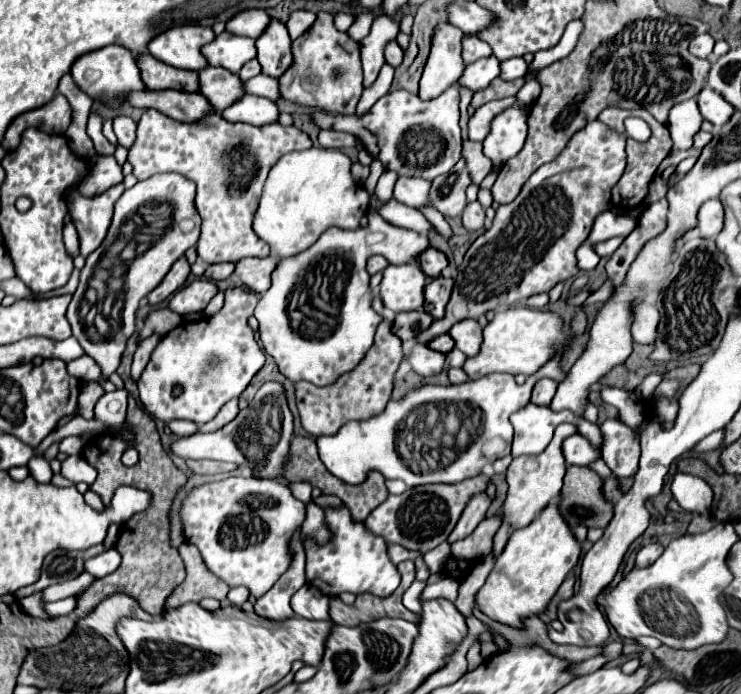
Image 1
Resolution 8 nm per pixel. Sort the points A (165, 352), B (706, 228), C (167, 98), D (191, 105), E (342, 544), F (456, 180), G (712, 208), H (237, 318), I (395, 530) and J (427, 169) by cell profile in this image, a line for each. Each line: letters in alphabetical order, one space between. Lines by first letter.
A H
B G
C D
E
F
I
J

